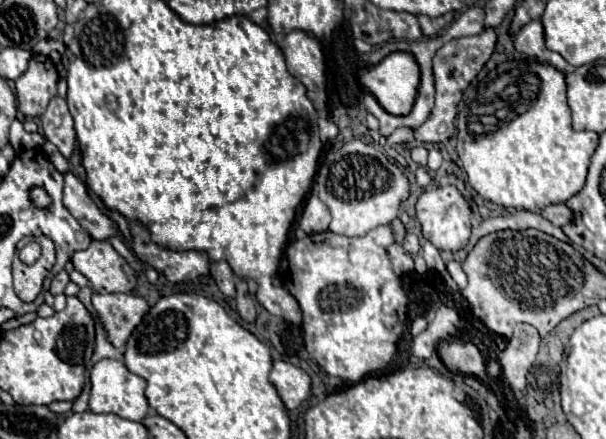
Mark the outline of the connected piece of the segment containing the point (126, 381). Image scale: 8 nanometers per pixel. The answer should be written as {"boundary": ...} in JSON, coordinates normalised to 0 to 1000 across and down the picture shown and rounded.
{"boundary":[[[170,818],[150,841],[150,909],[147,932],[153,941],[190,941],[203,954],[236,959],[246,941],[246,918],[239,904],[243,868],[223,850],[216,850],[203,822]]]}

